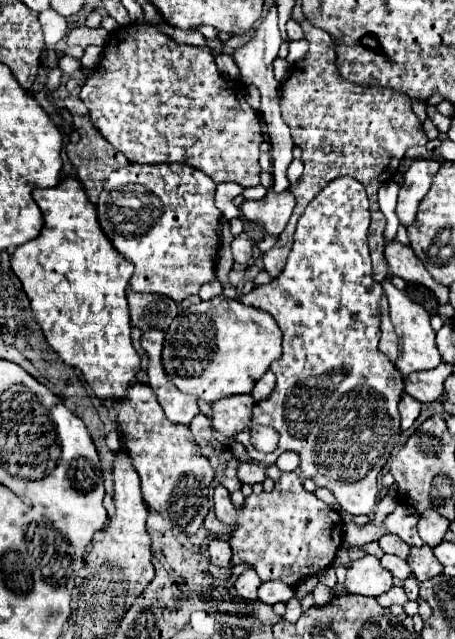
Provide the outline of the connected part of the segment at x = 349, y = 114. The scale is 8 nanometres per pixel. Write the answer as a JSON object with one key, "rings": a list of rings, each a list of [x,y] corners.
{"rings":[[[306,19],[300,21],[304,29],[304,39],[308,41],[308,53],[292,65],[290,77],[282,83],[282,115],[288,123],[294,143],[302,149],[302,163],[304,173],[300,179],[290,185],[290,193],[296,197],[296,207],[292,219],[286,225],[286,231],[280,235],[280,241],[264,253],[264,271],[270,277],[280,275],[284,269],[286,257],[294,243],[292,235],[296,229],[296,221],[302,217],[308,203],[328,185],[332,179],[340,175],[348,175],[358,179],[368,193],[370,199],[370,257],[374,267],[374,281],[384,281],[386,275],[386,261],[384,261],[384,225],[386,217],[378,207],[376,193],[382,183],[390,181],[396,175],[396,169],[406,153],[408,147],[426,145],[428,139],[422,131],[420,121],[416,119],[408,95],[400,95],[382,85],[360,85],[344,81],[336,69],[336,47],[332,47],[332,39],[326,31],[312,27]]]}

